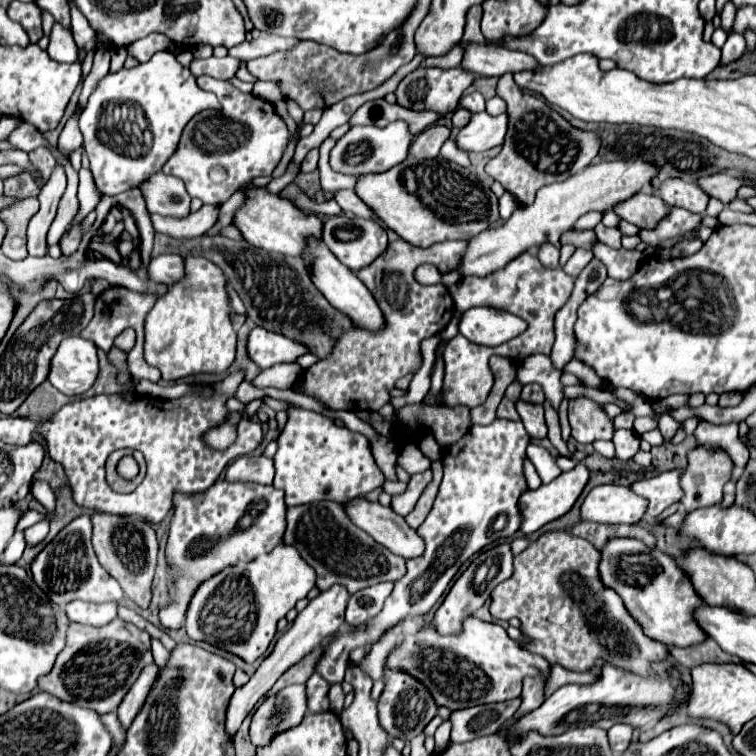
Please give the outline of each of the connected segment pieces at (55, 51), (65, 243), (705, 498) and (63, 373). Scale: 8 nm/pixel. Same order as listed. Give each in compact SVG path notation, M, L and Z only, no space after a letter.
M55 24L53 32L51 32L47 54L57 62L79 62L77 50L79 48L77 48L73 36L69 32L65 32L65 28L57 28L57 24Z
M73 224L61 238L61 252L63 254L71 254L77 250L79 242L81 242L81 236L83 236L83 226L81 224Z
M701 444L687 454L687 466L681 472L681 488L683 488L683 498L681 504L685 506L687 512L705 508L705 506L715 506L723 500L723 486L731 480L733 476L733 460L731 456L721 448L721 446L707 446Z
M81 336L65 338L51 358L47 380L67 396L87 392L99 372L97 346Z

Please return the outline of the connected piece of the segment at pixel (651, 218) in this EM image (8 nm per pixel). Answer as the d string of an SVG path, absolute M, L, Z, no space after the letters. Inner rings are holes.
M641 190L629 200L613 206L613 212L619 218L635 224L637 228L653 228L667 214L667 210L669 208L665 206L665 202L657 194L647 190Z

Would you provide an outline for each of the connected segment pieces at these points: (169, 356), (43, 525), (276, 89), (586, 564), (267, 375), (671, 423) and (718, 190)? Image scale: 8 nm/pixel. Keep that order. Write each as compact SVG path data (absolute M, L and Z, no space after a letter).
M187 256L185 270L185 280L157 298L145 320L145 362L159 368L165 382L193 374L225 374L235 360L235 330L229 320L225 274L203 256Z
M37 522L31 528L27 528L25 530L25 542L27 542L27 546L37 546L39 542L43 542L45 536L47 536L47 532L49 532L49 522Z
M257 82L253 86L253 94L261 100L267 100L271 104L277 104L281 102L285 96L281 92L281 84L279 82Z
M547 532L541 534L535 542L531 542L519 556L513 560L513 574L509 580L501 582L491 592L491 614L495 618L519 618L523 624L523 634L533 638L533 644L523 646L535 654L545 656L551 664L561 664L567 670L575 672L589 672L595 666L595 660L605 660L613 664L615 668L629 670L641 676L653 674L651 664L655 662L675 662L669 654L669 646L657 640L649 640L649 636L643 632L641 624L629 614L625 608L621 596L603 584L599 574L599 562L601 552L585 538L571 536L569 532Z
M293 362L293 364L277 364L265 372L261 372L255 380L253 380L253 386L255 388L291 388L295 378L297 378L297 372L301 368Z
M661 416L661 420L659 420L659 430L661 430L663 438L671 438L671 436L675 436L675 432L679 430L679 422L673 420L671 416Z
M717 174L717 176L707 176L707 178L697 180L697 186L707 196L713 196L713 198L721 200L723 204L729 204L737 196L737 188L743 184L751 184L751 182L737 180L737 178L727 176L727 174Z

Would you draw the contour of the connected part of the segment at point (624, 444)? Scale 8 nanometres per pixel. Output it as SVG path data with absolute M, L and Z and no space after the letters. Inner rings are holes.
M615 430L613 444L615 444L615 456L619 460L629 460L639 450L639 436L633 430Z

